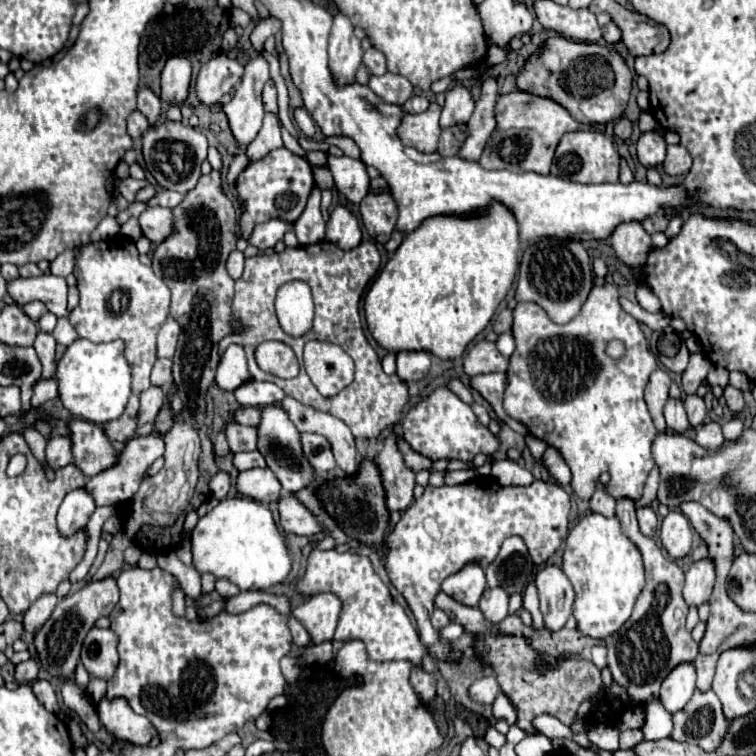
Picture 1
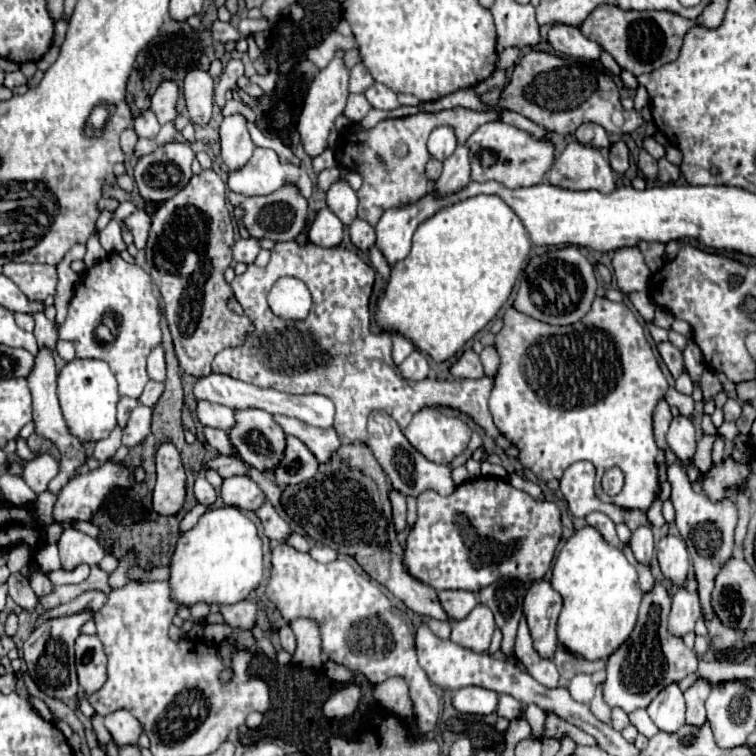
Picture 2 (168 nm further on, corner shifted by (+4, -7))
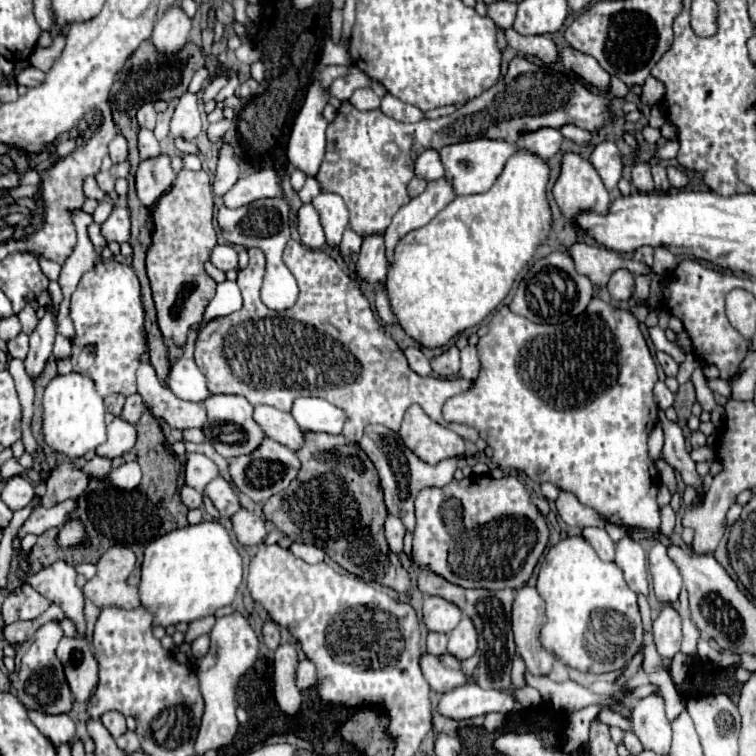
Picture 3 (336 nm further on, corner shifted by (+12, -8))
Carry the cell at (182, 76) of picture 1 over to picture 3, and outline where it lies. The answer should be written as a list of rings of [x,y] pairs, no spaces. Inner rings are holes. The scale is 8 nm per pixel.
[[[144,103],[140,109],[138,109],[138,125],[140,127],[148,127],[148,129],[154,129],[154,123],[156,123],[156,109],[154,109],[154,103]]]

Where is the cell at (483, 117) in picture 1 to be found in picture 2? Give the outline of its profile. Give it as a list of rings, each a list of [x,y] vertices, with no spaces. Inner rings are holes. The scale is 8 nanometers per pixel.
[[[458,144],[454,154],[444,160],[444,170],[436,180],[440,194],[456,194],[470,182],[470,152],[464,144]]]

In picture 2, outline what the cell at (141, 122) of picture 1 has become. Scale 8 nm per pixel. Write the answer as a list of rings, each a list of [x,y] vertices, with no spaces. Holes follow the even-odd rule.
[[[132,128],[124,130],[122,136],[120,136],[120,148],[122,148],[122,152],[124,154],[132,154],[134,146],[136,146],[136,140],[138,140],[138,136],[136,136],[136,132]]]

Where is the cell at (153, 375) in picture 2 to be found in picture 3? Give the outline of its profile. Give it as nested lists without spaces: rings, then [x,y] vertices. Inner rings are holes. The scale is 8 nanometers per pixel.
[[[140,363],[138,367],[138,393],[142,395],[144,405],[174,429],[204,427],[208,421],[206,407],[202,403],[182,401],[170,389],[160,385],[150,363]]]

